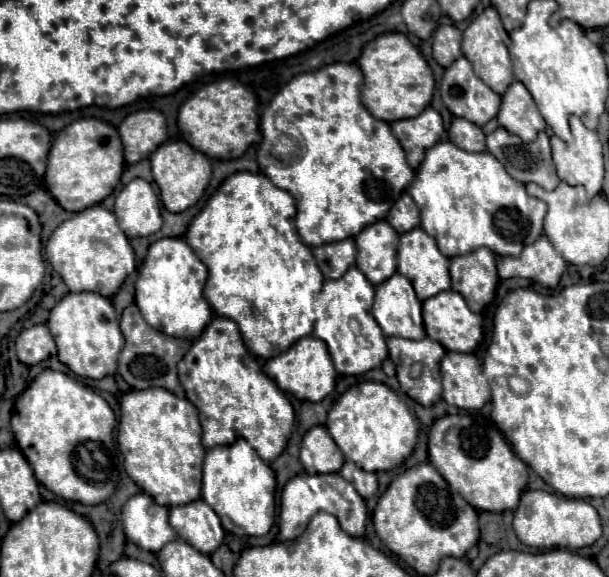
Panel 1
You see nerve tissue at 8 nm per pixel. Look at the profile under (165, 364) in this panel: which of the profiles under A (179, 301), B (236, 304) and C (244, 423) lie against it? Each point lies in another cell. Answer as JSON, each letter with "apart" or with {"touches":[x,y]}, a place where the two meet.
{"A":{"touches":[158,329]},"B":"apart","C":{"touches":[177,370]}}

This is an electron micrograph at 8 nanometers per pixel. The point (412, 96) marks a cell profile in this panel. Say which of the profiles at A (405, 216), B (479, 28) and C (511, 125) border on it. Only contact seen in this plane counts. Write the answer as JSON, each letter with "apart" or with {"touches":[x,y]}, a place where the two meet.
{"A":"apart","B":"apart","C":"apart"}

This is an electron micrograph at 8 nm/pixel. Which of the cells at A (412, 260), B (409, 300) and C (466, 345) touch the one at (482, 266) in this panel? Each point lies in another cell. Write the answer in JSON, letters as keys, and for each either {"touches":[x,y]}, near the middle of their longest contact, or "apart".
{"A":{"touches":[449,273]},"B":"apart","C":{"touches":[465,301]}}

